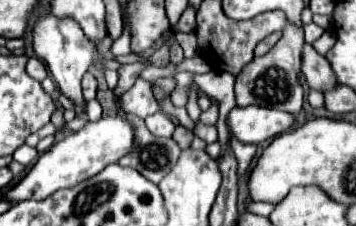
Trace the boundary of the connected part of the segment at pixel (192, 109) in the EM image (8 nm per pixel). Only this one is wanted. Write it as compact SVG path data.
M193 87L193 91L189 91L191 95L189 95L189 99L187 99L186 110L193 121L199 119L201 115L201 109L199 109L199 105L197 105L197 87Z

